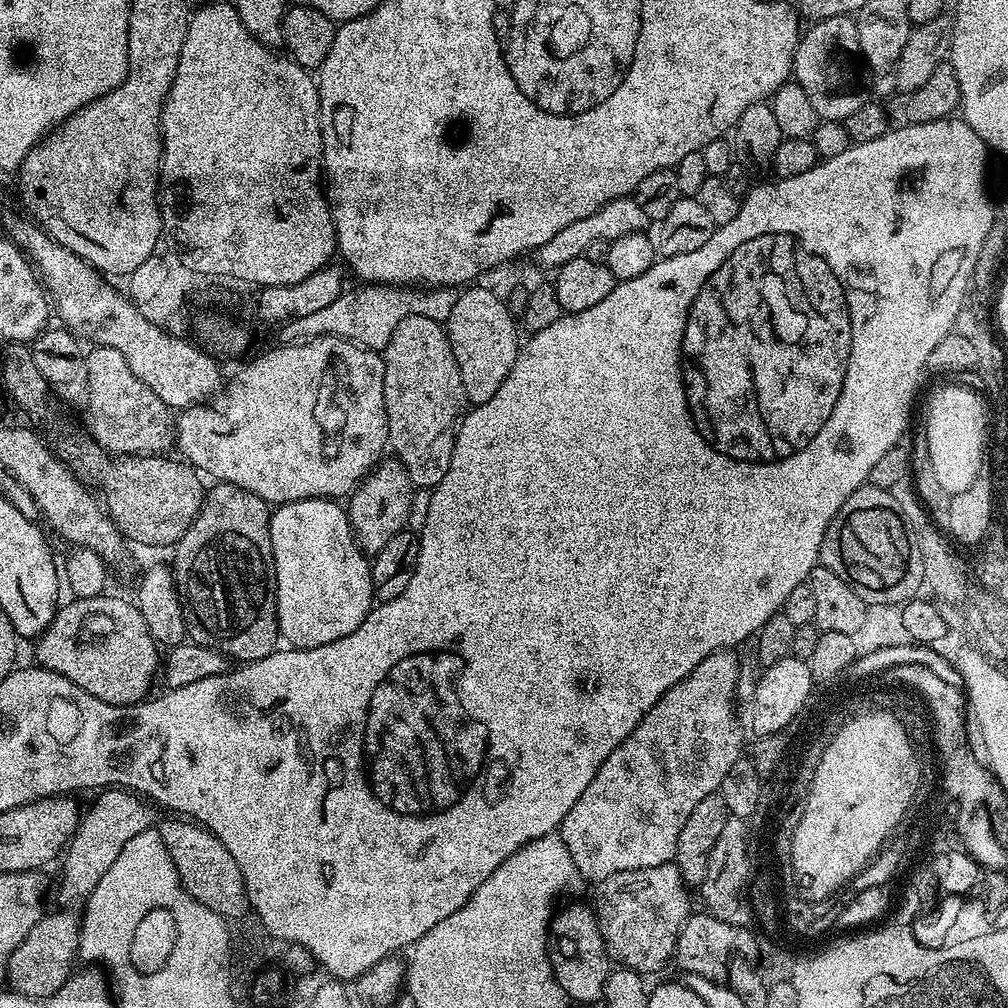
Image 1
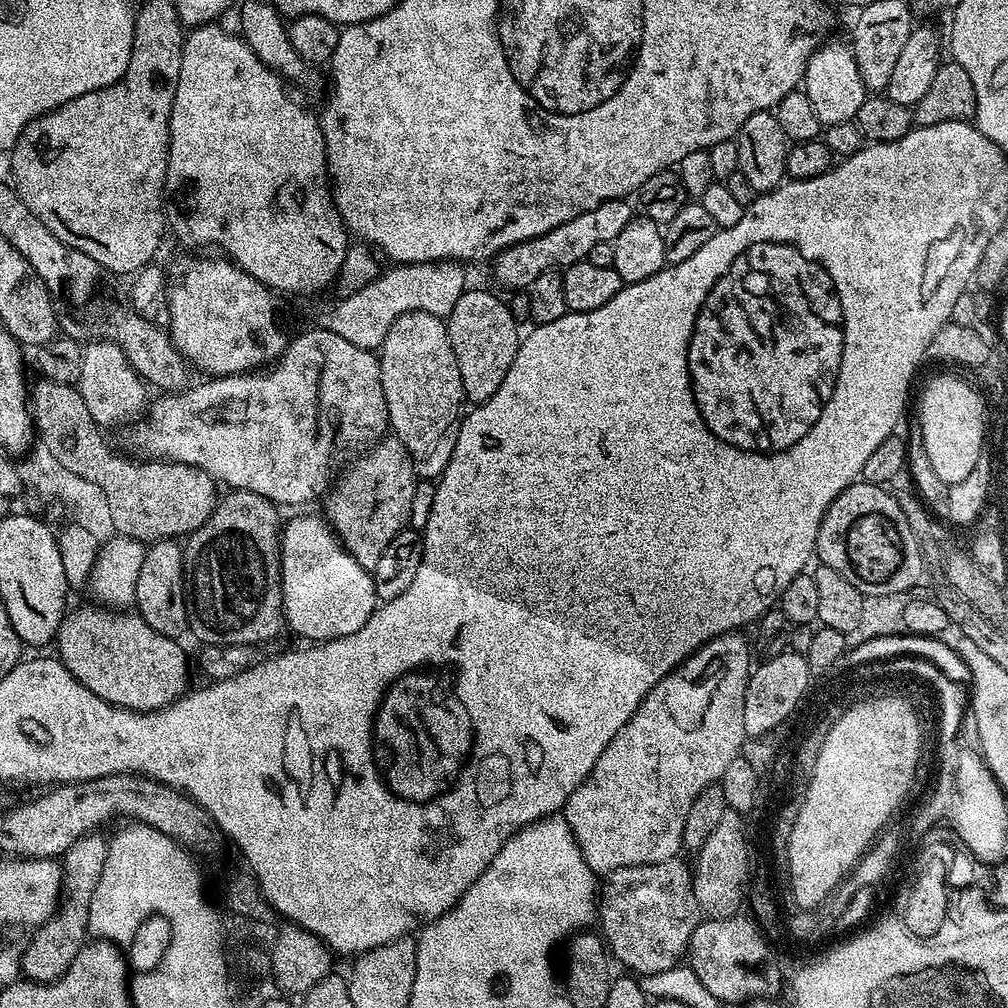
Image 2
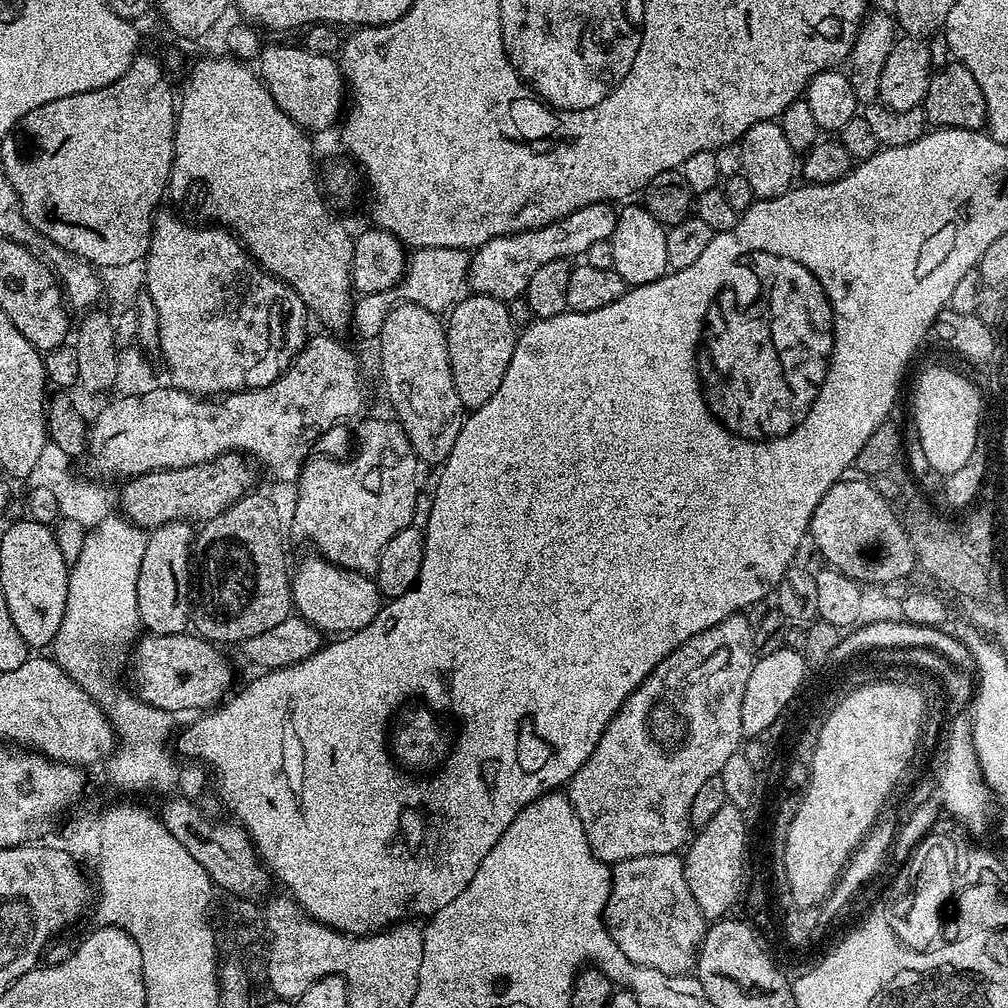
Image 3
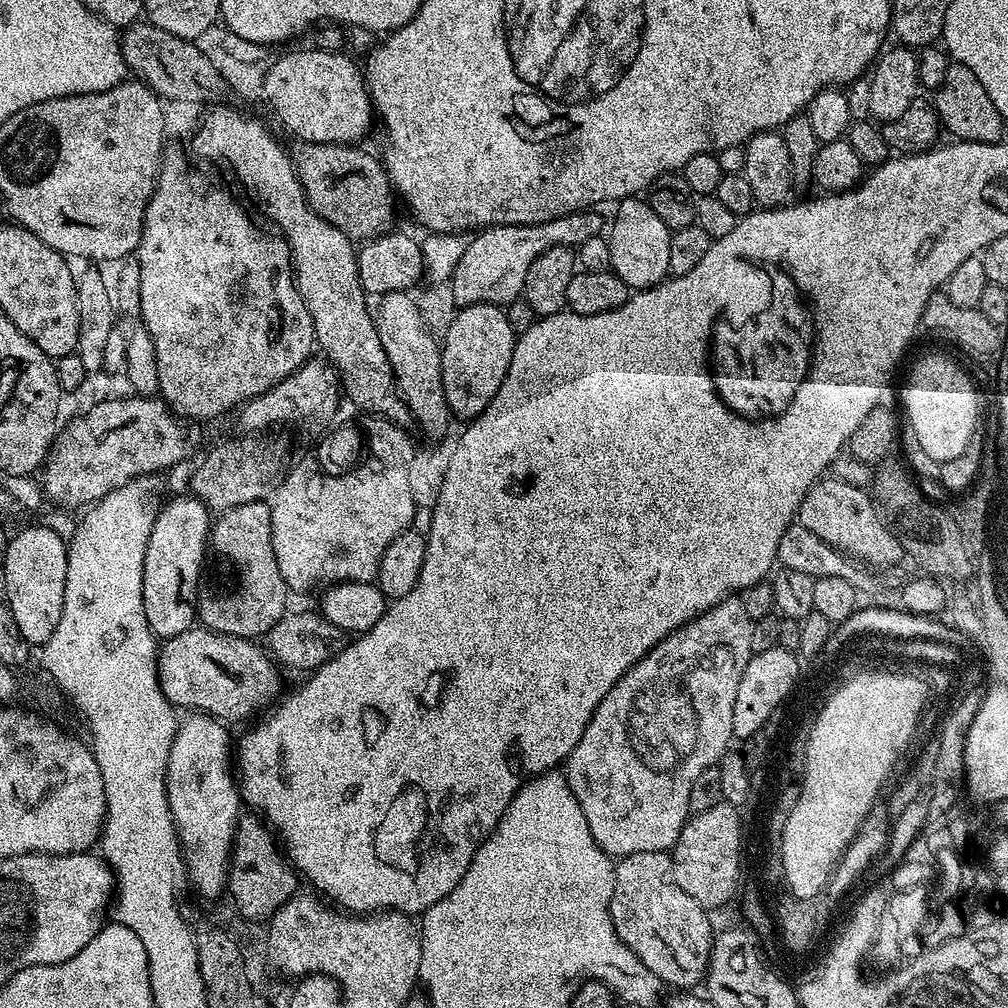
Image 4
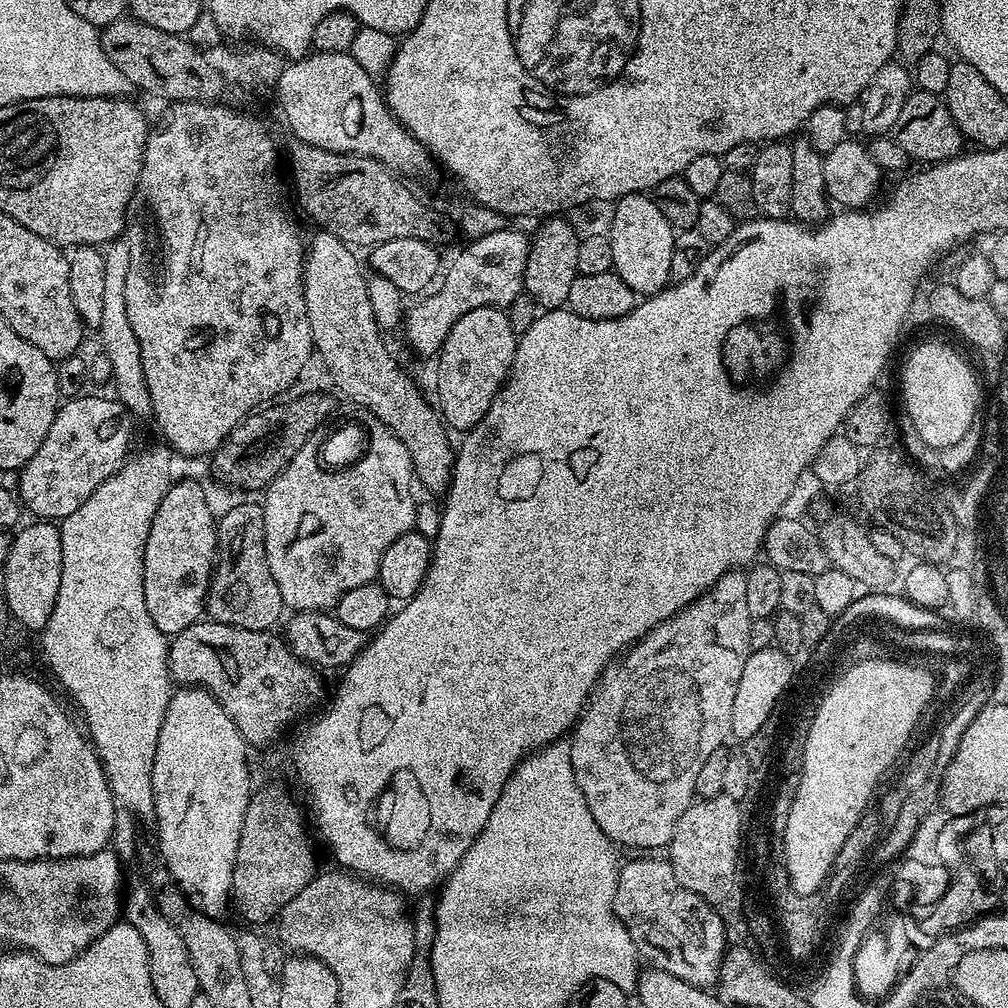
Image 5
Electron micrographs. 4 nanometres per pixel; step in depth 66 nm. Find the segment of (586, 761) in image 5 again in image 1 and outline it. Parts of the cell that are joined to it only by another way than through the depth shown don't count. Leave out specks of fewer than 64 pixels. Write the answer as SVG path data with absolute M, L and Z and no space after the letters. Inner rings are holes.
M732 650L711 652L706 659L698 662L695 670L682 682L678 682L672 687L672 689L644 715L640 725L617 746L614 754L610 754L610 758L606 758L606 762L602 762L598 774L594 774L594 782L590 782L590 786L586 786L586 790L582 790L582 798L578 798L578 802L574 802L574 806L570 806L566 818L560 823L558 835L570 850L570 854L576 863L576 869L579 870L581 877L583 877L585 881L592 880L591 882L599 882L610 878L610 874L622 874L622 870L642 870L650 866L662 866L663 864L670 864L675 861L678 834L682 834L682 826L686 826L686 818L690 818L694 806L698 806L698 802L702 802L702 798L706 798L710 794L718 791L722 778L726 778L726 770L730 770L730 766L734 766L734 762L742 759L743 752L740 751L742 751L743 748L745 751L746 748L746 740L744 744L744 732L740 729L739 718L736 717L736 704L738 704L736 683L738 682L739 676L739 664L739 655Z

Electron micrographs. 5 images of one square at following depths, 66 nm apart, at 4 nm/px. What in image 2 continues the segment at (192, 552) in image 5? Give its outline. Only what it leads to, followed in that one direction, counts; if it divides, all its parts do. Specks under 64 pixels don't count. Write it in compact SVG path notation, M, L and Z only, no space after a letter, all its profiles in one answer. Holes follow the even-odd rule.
M176 540L155 541L145 551L142 570L138 570L135 611L158 634L183 637L188 627L188 601L184 574L184 549Z

